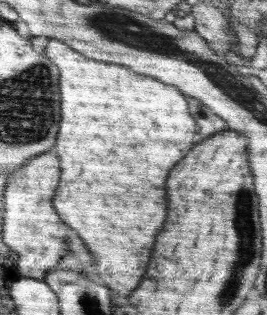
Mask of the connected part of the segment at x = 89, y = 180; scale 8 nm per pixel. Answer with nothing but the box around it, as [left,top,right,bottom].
[43,38,198,296]

